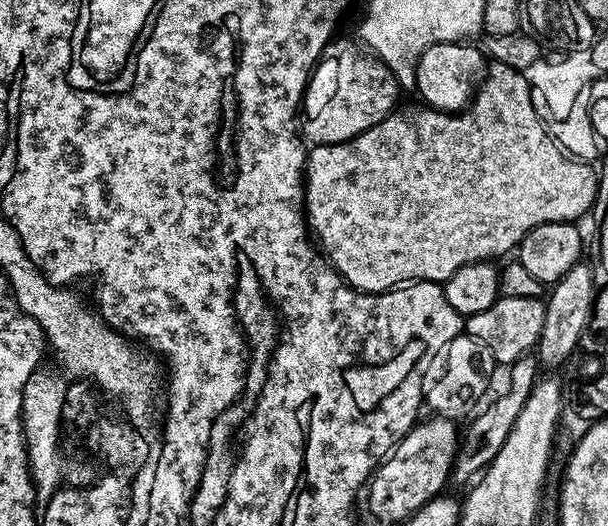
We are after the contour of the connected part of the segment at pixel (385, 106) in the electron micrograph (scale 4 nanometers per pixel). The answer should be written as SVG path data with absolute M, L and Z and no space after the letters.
M357 40L337 41L333 42L332 48L323 51L316 66L317 72L322 72L318 97L307 96L300 113L300 133L311 146L350 141L379 125L389 113L395 112L397 106L394 104L398 101L398 76Z

